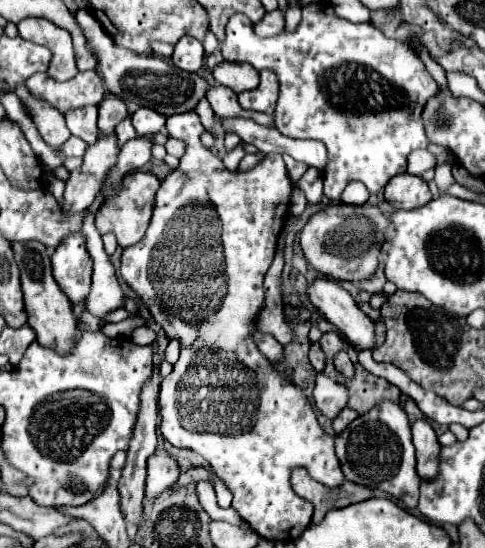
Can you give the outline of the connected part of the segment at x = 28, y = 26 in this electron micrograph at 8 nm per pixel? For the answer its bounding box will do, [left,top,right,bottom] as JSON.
[17,18,77,82]

